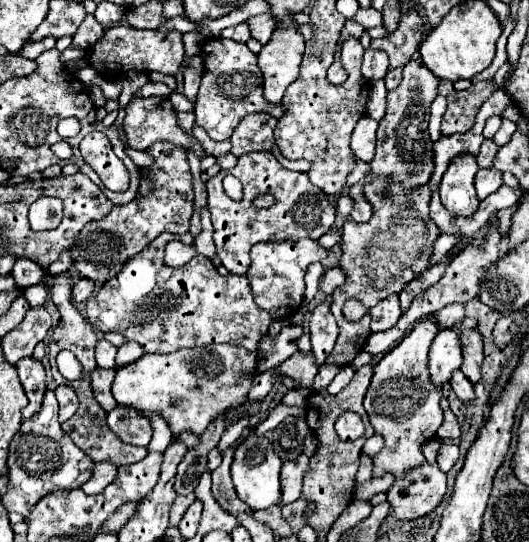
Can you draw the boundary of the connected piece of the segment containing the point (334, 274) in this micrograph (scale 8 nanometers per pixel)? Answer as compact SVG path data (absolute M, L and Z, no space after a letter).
M330 268L330 270L324 272L324 276L322 276L322 280L320 280L320 288L322 288L322 292L332 294L334 288L336 288L336 286L342 286L344 280L346 280L346 276L342 274L340 268Z

